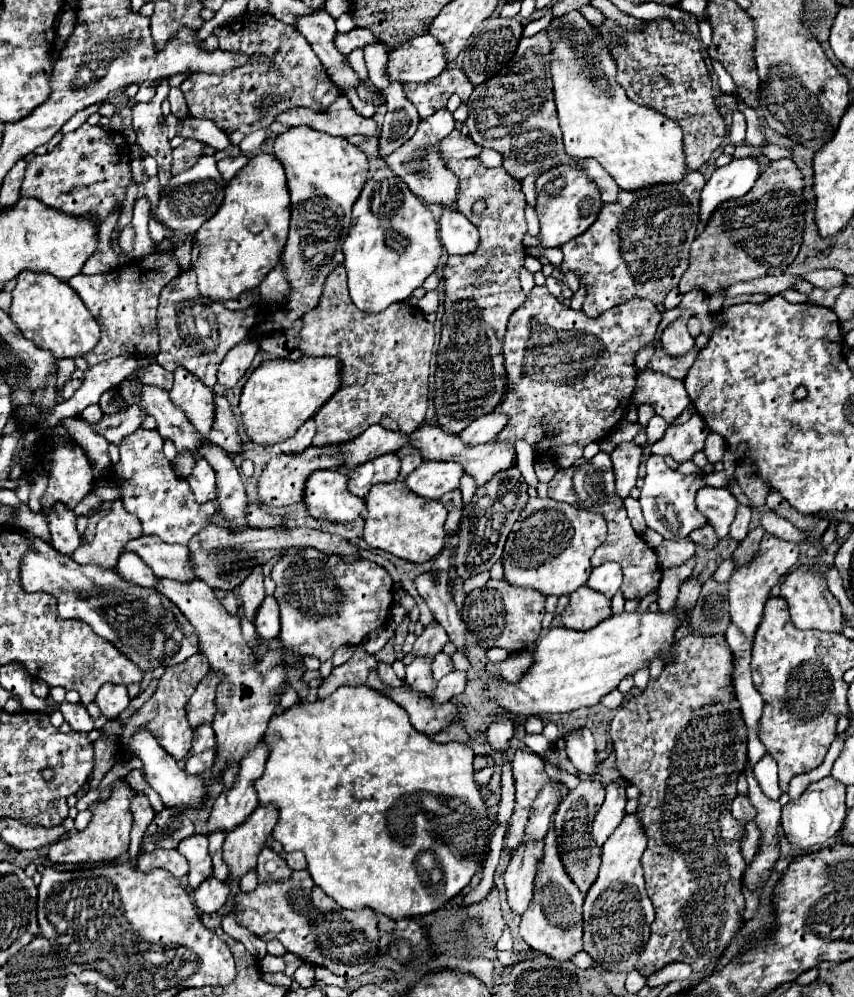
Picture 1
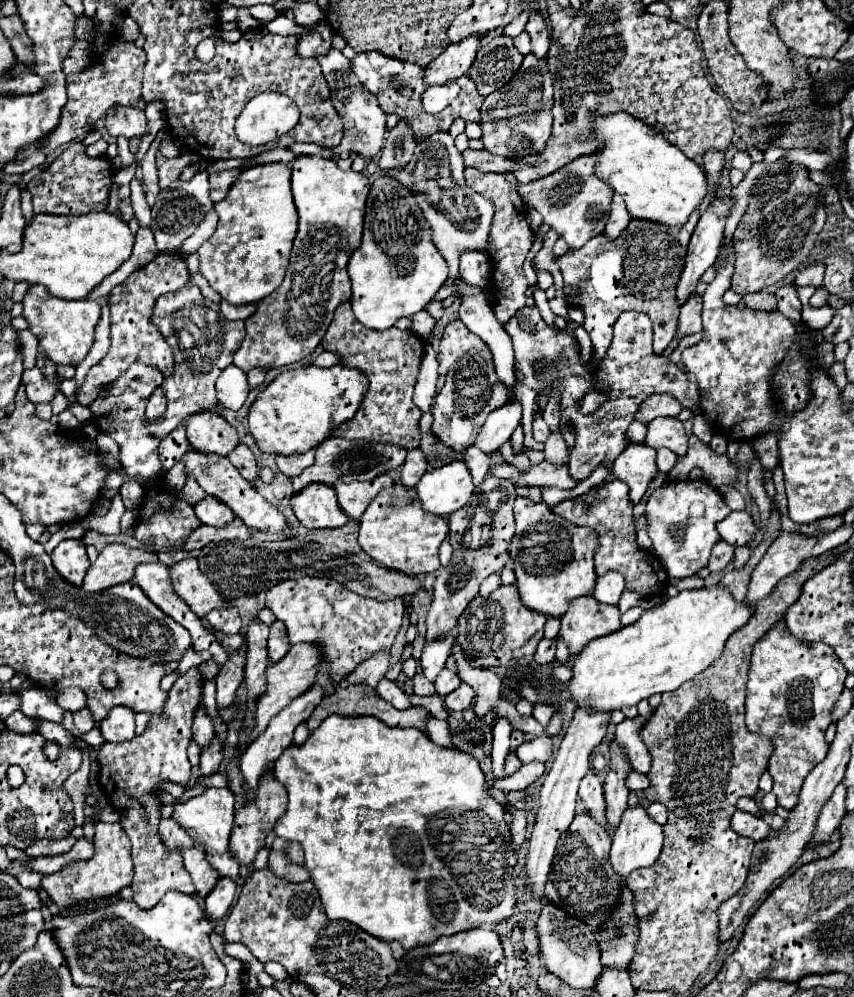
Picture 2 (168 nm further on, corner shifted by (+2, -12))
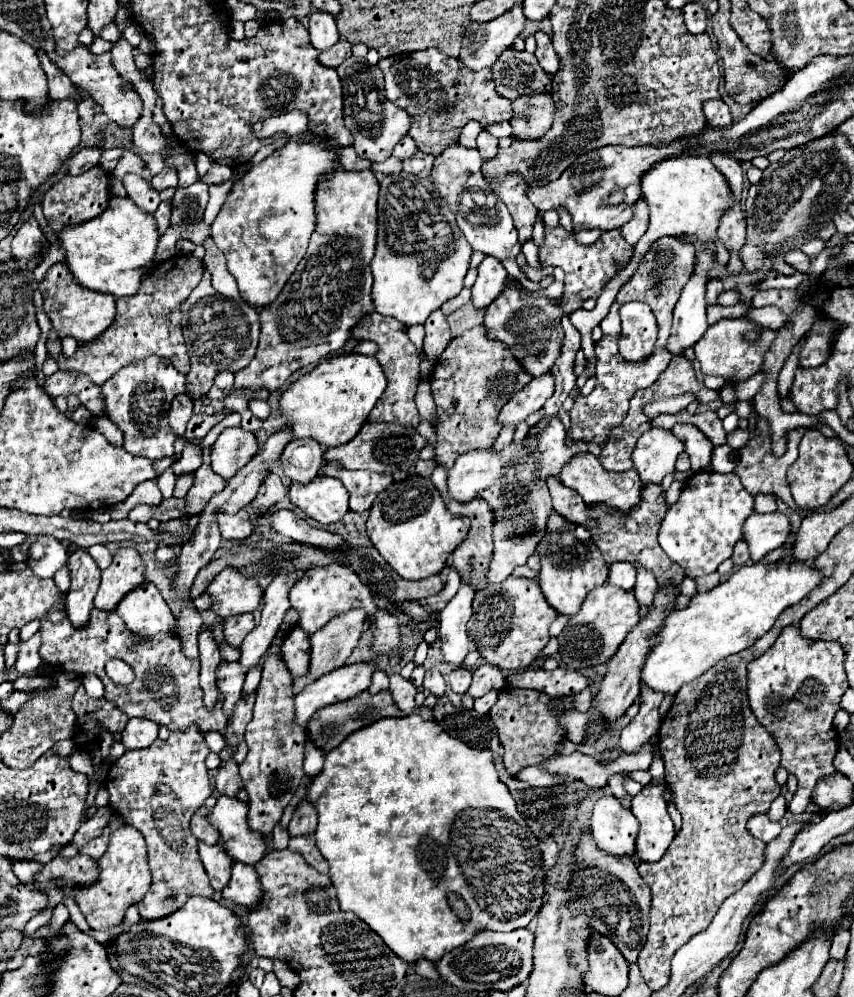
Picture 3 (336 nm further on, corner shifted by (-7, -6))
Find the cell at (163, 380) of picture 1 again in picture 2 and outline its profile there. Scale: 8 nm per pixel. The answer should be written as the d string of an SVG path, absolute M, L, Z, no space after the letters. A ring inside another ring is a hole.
M156 388L156 392L152 394L152 398L148 400L148 408L146 408L146 416L148 420L158 420L162 418L162 414L166 412L166 394L162 388Z

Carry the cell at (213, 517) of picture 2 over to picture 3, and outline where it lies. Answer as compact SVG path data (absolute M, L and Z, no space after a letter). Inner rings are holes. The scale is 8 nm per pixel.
M245 508L239 510L233 516L225 514L225 512L217 512L215 520L217 520L221 536L225 540L245 540L251 534L251 530L253 530L251 518L249 518L249 514L247 514Z

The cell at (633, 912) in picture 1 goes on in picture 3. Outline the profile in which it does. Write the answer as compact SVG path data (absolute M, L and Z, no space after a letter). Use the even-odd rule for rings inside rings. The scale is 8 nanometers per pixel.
M647 784L633 796L631 812L639 820L639 834L635 840L635 856L641 862L657 862L675 838L675 826L667 812L663 798L663 784Z

